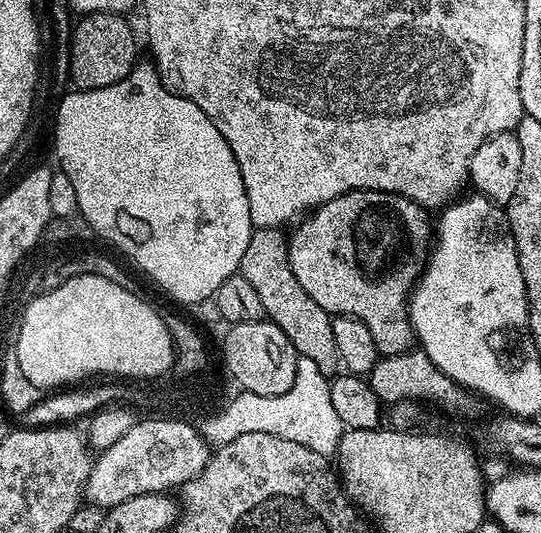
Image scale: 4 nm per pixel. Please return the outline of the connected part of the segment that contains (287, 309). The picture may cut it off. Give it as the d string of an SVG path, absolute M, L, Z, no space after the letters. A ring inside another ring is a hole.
M279 227L255 229L249 239L249 247L245 247L245 255L241 255L239 273L249 279L253 291L257 291L266 320L272 321L281 327L281 331L285 331L285 335L289 335L289 343L293 343L299 356L313 359L324 375L334 374L341 362L337 355L337 343L333 339L332 314L317 307L317 303L305 295L305 287L297 283L297 275L293 275L293 267L289 267L289 237L283 232Z

